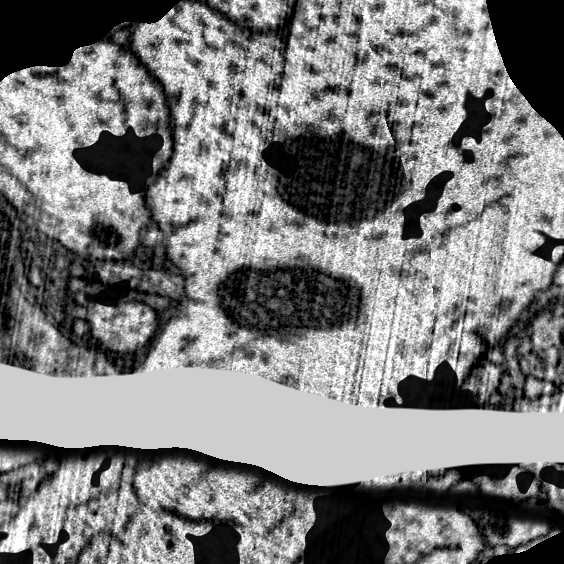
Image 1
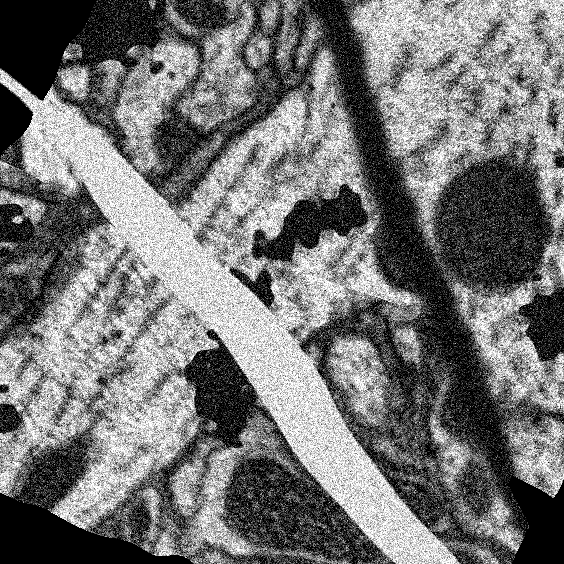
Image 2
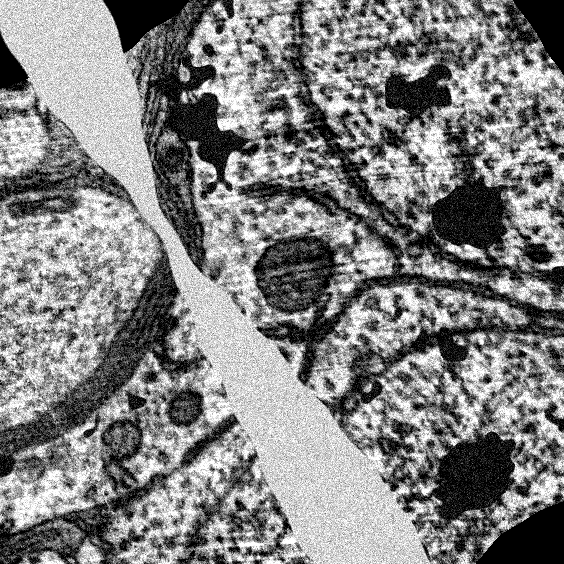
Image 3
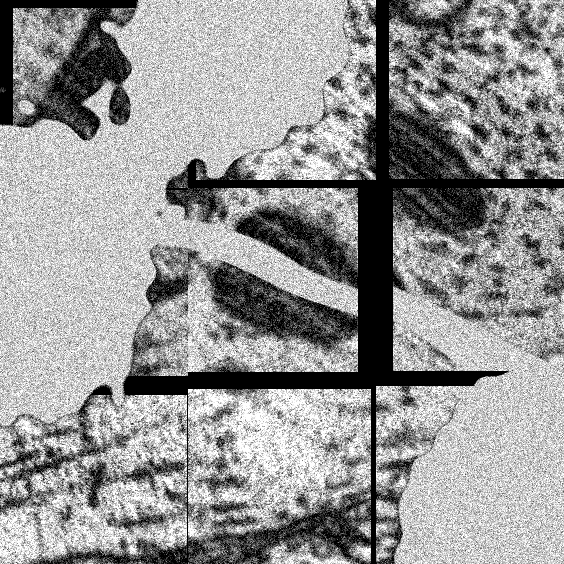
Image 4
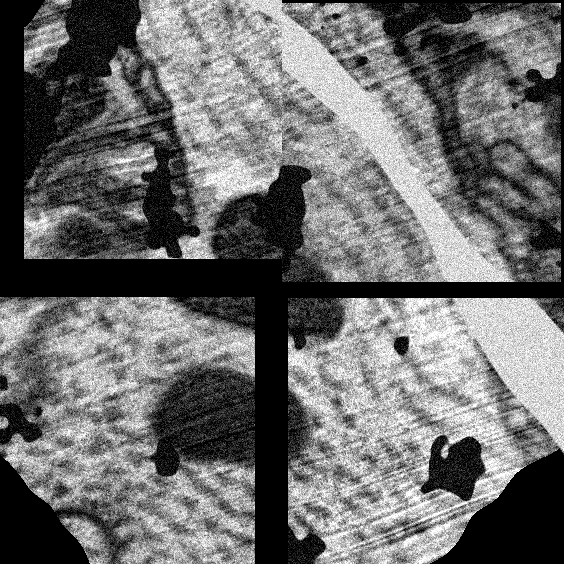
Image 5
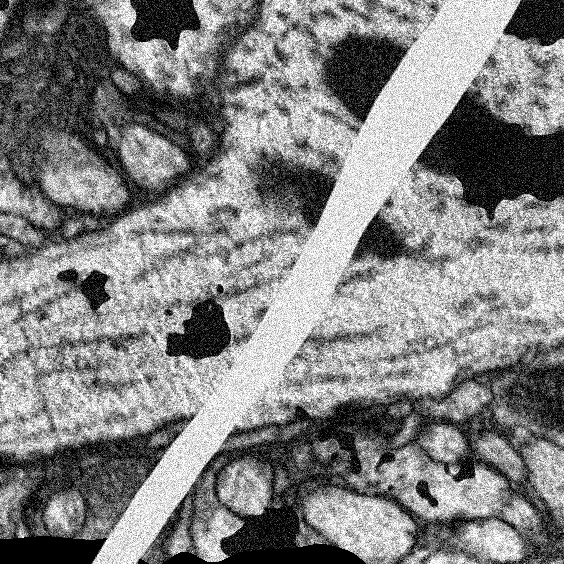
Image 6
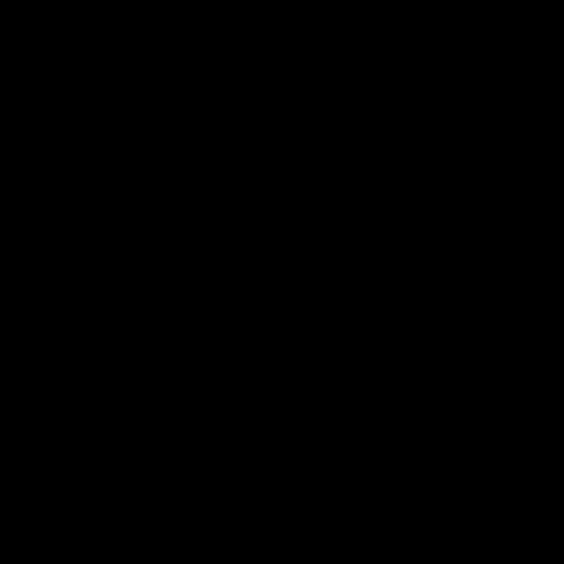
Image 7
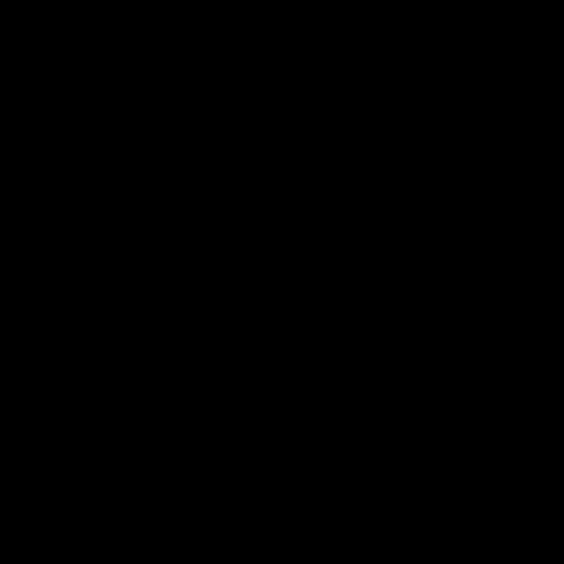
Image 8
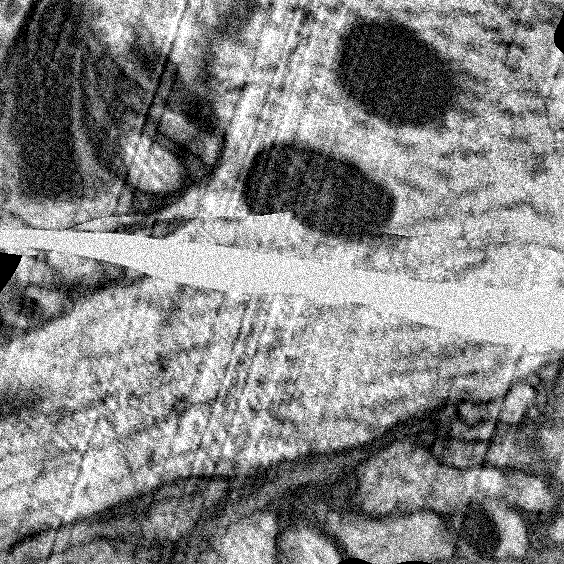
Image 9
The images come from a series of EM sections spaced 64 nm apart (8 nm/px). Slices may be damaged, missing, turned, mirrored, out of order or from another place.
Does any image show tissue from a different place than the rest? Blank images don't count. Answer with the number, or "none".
3

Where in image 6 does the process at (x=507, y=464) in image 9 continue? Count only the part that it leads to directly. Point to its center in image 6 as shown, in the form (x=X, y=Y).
(x=493, y=447)

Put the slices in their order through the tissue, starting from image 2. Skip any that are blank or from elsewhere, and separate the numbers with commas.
2, 5, 9, 4, 1, 6

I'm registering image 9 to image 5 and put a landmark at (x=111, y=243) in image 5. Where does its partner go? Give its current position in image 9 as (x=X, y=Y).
(x=177, y=81)

